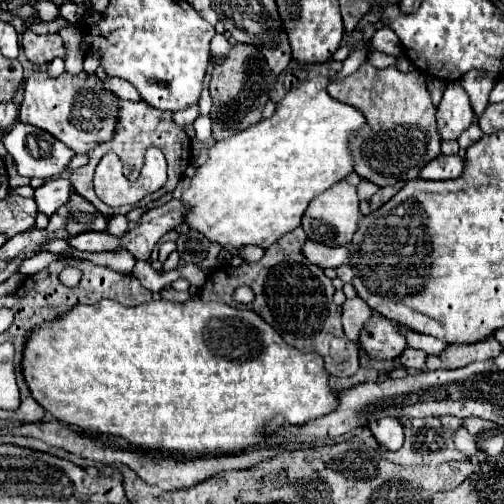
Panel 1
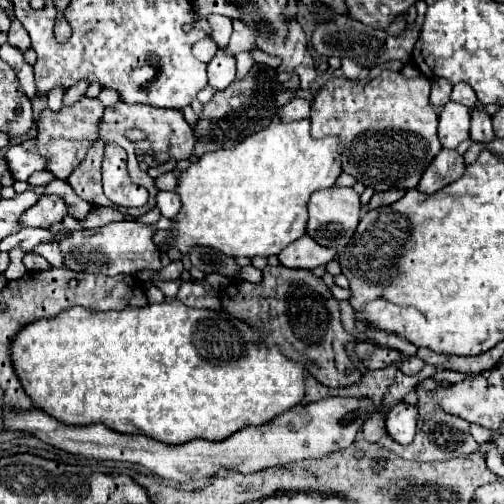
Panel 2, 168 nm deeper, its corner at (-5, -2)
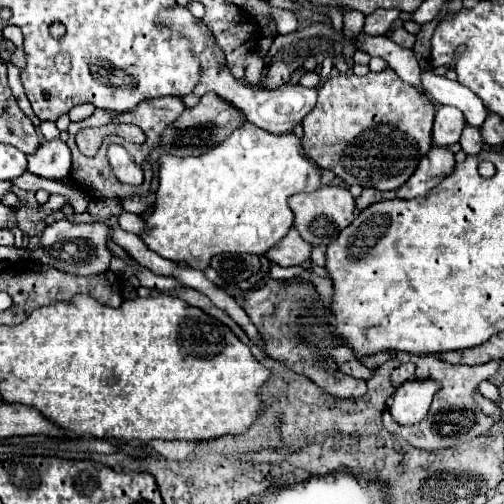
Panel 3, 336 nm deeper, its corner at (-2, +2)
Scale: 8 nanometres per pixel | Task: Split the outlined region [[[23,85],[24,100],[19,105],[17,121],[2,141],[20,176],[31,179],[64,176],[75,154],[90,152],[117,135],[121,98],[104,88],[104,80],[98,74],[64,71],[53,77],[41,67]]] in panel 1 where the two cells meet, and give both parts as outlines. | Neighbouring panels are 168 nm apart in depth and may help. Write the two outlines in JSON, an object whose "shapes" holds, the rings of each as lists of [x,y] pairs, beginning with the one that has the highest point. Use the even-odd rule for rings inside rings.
{"shapes":[[[[41,67],[23,85],[24,100],[19,105],[17,121],[50,132],[76,155],[109,143],[117,135],[121,98],[104,88],[104,80],[98,74],[87,74],[84,70],[80,73],[64,71],[53,77]]],[[[16,121],[11,126],[7,133],[3,136],[3,145],[8,151],[7,153],[12,156],[16,168],[18,168],[18,174],[27,178],[41,178],[52,179],[55,177],[61,177],[66,174],[70,160],[74,158],[74,150],[71,150],[62,143],[61,140],[54,137],[50,132],[45,132],[42,128],[32,126],[30,124],[24,124],[20,121]]]]}

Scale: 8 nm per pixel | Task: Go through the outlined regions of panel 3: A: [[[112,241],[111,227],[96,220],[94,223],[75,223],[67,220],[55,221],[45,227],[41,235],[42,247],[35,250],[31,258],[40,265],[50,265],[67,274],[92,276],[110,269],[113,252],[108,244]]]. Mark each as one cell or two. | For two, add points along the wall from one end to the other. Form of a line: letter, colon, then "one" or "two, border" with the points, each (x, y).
A: one

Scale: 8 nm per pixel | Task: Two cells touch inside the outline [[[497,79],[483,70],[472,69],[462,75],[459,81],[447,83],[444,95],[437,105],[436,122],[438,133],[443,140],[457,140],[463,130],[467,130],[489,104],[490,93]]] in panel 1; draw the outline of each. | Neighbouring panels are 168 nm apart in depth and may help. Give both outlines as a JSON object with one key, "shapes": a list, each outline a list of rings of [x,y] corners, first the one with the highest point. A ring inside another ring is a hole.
{"shapes":[[[[475,69],[465,72],[460,77],[460,86],[466,90],[470,97],[470,103],[476,118],[482,115],[489,104],[488,96],[490,96],[496,81],[497,79],[489,75],[488,72]]],[[[459,81],[447,83],[437,105],[436,122],[443,140],[457,140],[463,130],[476,122],[470,97]]]]}

